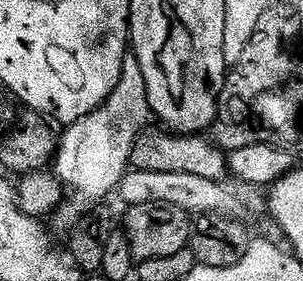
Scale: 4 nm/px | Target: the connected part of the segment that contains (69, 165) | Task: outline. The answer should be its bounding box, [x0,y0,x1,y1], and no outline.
[52,58,152,204]

